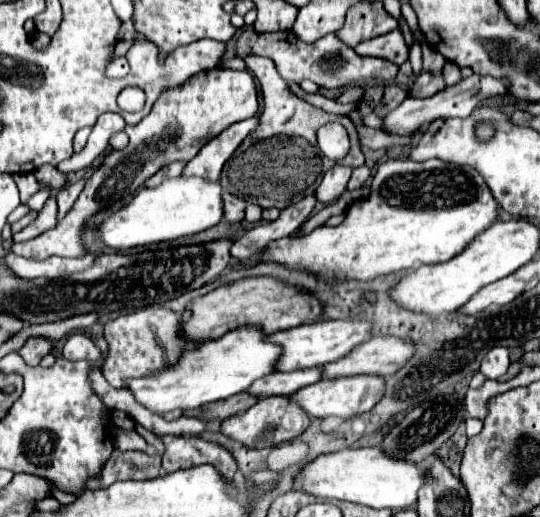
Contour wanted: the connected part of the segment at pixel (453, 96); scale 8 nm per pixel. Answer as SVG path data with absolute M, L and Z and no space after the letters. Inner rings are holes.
M472 74L470 78L462 78L458 84L444 88L442 92L434 94L432 98L406 98L396 110L392 110L382 122L388 134L400 134L400 136L412 136L422 124L432 122L436 118L466 118L478 106L480 102L486 102L496 96L508 94L510 80L508 78L494 78L494 76L480 76Z

